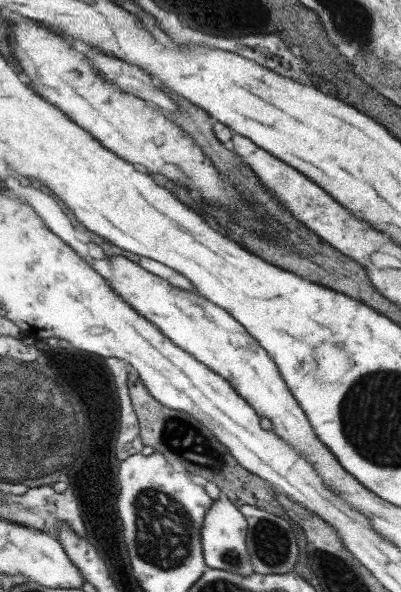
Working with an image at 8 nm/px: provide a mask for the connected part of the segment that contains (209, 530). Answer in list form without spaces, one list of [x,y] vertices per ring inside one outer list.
[[[225,496],[215,500],[211,504],[211,508],[207,510],[207,514],[203,518],[203,528],[201,528],[203,560],[209,566],[209,570],[225,570],[225,572],[233,572],[239,576],[251,576],[253,564],[251,564],[249,552],[247,552],[245,538],[247,538],[247,520],[239,512],[239,508],[233,506],[233,502],[225,500]]]

